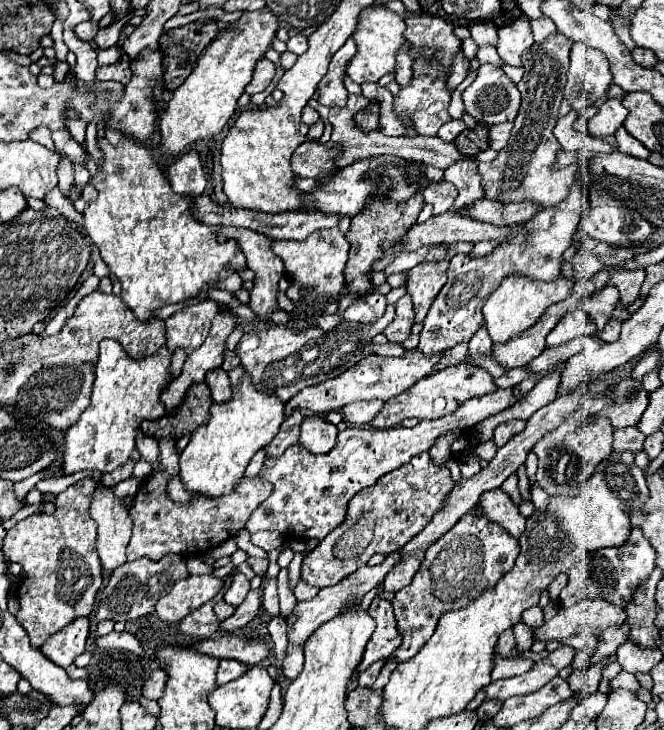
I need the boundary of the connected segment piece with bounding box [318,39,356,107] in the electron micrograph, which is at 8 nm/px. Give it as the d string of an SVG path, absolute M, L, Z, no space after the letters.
M348 39L332 57L330 61L330 67L328 67L328 73L324 75L324 79L320 81L318 89L320 89L320 99L318 103L326 105L326 107L332 107L332 105L346 105L346 97L348 97L348 91L344 87L344 75L346 75L346 65L348 65L348 59L352 59L352 55L356 53L356 45L352 43L352 39Z

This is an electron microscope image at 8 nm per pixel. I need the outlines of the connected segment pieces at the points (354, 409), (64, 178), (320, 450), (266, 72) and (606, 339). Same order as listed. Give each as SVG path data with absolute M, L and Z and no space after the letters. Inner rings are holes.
M354 401L344 405L340 413L344 415L346 423L362 427L362 425L368 425L368 421L372 421L380 413L382 405L384 405L382 401Z
M62 157L60 163L58 163L58 179L60 179L58 187L60 187L60 191L66 195L68 189L74 185L74 169L72 169L70 161L64 161L64 157Z
M312 415L304 419L300 427L300 445L304 445L308 451L316 455L324 455L336 447L336 425L328 423L320 415Z
M268 59L258 61L258 65L256 65L256 69L254 69L254 77L252 77L250 85L246 87L246 93L248 93L248 95L254 95L254 93L264 91L264 89L270 85L274 73L276 73L276 67L274 67L272 61L268 61Z
M610 319L610 321L606 323L606 327L604 327L602 331L598 331L594 337L596 337L598 341L602 341L602 343L612 343L612 341L618 339L620 327L622 327L622 323L620 323L618 319Z

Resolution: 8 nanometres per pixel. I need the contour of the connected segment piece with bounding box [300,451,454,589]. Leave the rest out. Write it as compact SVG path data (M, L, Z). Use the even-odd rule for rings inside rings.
M428 451L418 453L410 463L398 467L392 473L386 473L376 485L366 487L352 497L346 521L328 533L320 545L304 557L300 579L318 589L332 587L366 565L374 553L388 555L402 549L428 525L434 513L442 507L444 497L450 493L452 485L454 481L446 467L440 469L440 465L432 465Z

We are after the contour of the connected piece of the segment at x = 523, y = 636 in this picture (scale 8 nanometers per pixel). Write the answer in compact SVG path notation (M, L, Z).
M524 623L514 625L514 635L516 635L516 641L518 641L518 649L520 649L520 653L524 653L524 651L528 651L528 649L532 647L532 643L534 643L534 635L532 635L532 629L526 627Z

